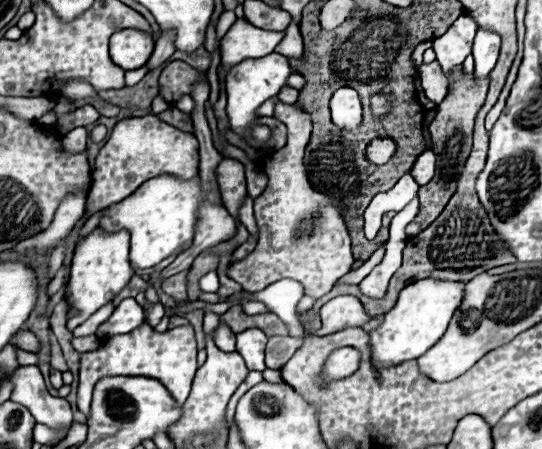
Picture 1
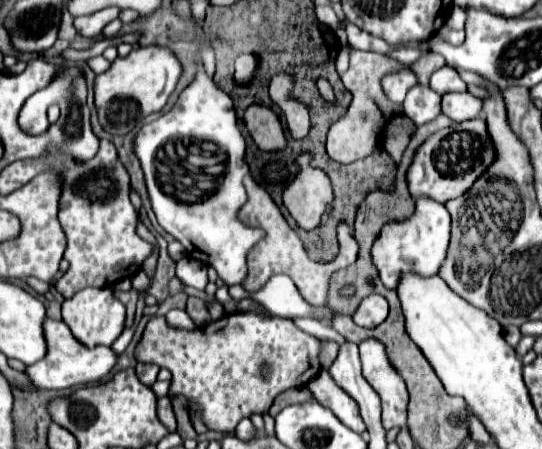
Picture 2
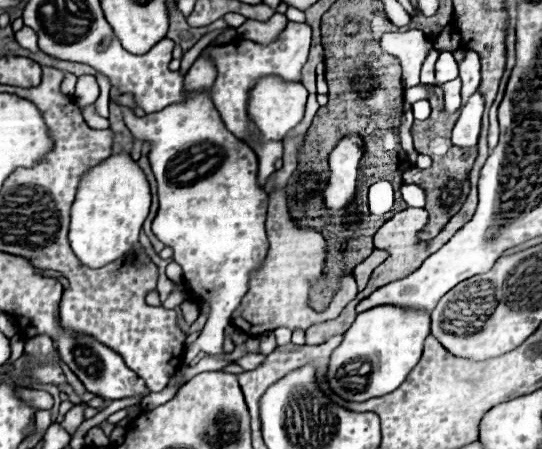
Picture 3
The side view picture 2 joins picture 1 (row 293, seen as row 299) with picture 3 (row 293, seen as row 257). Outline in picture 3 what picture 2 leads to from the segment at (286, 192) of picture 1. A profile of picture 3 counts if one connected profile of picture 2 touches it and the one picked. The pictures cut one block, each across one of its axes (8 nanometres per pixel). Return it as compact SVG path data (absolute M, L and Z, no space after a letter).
M274 190L270 192L270 206L268 206L268 218L266 218L266 232L270 240L270 250L264 260L264 266L252 274L250 280L250 290L244 296L240 308L230 316L230 322L238 322L238 328L244 330L246 334L258 336L276 328L290 328L290 330L306 330L312 324L320 324L326 320L332 320L340 316L342 308L354 300L358 294L356 282L352 274L346 274L340 282L340 290L332 298L328 310L324 312L314 312L308 306L308 292L314 280L320 278L322 268L324 268L324 258L326 258L326 242L320 232L314 230L302 230L298 228L288 214L286 206L286 192L284 190Z

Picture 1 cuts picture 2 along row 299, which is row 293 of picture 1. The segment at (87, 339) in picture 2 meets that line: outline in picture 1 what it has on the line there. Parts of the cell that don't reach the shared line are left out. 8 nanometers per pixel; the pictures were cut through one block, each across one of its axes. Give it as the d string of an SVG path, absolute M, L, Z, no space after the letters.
M94 228L84 240L80 240L76 244L70 280L68 280L66 288L68 288L68 298L72 302L72 308L76 308L80 314L68 320L68 324L66 324L68 330L74 330L84 320L88 320L98 308L112 302L112 298L128 284L128 280L134 274L130 260L128 260L128 252L130 252L128 230L106 232L104 228Z

